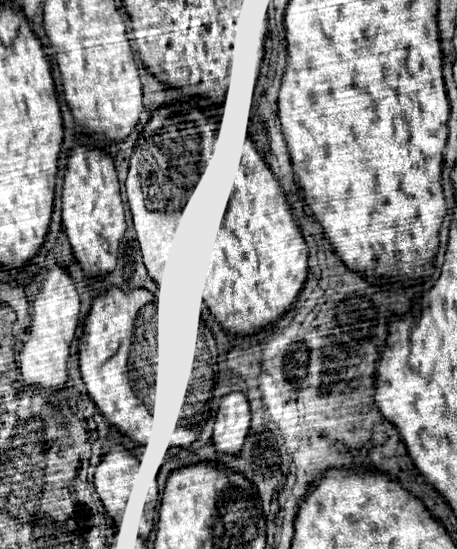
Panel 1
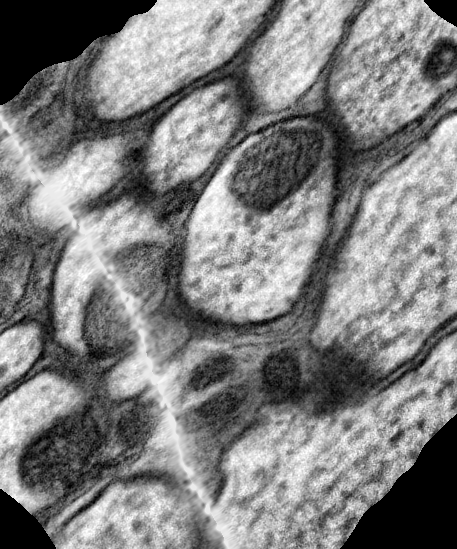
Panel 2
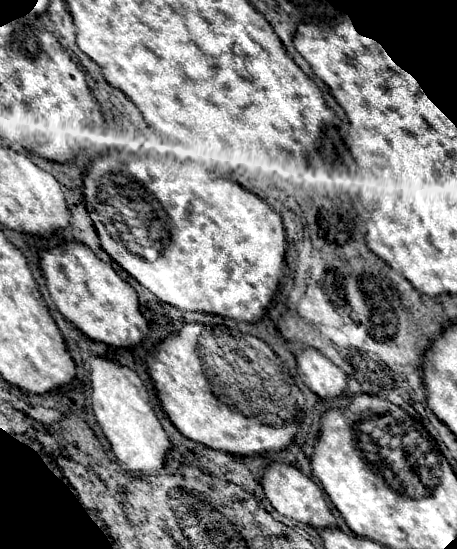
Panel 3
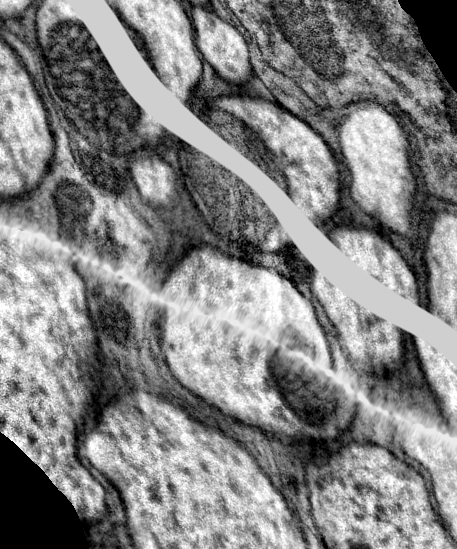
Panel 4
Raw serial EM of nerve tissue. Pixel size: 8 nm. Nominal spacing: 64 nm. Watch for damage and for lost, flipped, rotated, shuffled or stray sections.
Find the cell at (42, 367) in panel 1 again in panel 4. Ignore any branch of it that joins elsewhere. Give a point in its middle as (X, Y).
(374, 145)

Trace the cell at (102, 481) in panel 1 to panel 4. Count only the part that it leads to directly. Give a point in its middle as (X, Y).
(223, 47)

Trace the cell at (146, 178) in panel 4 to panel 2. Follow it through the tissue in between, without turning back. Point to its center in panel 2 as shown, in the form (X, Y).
(131, 375)

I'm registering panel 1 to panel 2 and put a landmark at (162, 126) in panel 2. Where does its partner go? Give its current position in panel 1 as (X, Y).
(70, 217)

